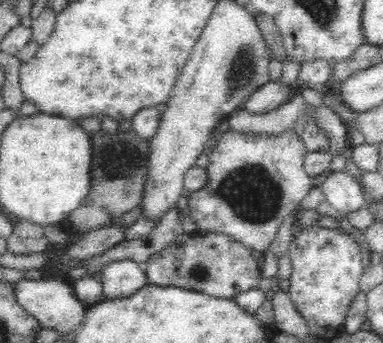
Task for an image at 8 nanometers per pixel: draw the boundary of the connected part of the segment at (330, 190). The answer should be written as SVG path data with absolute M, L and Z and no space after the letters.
M345 170L327 174L322 192L331 207L341 215L359 210L366 203L359 182L356 182Z

